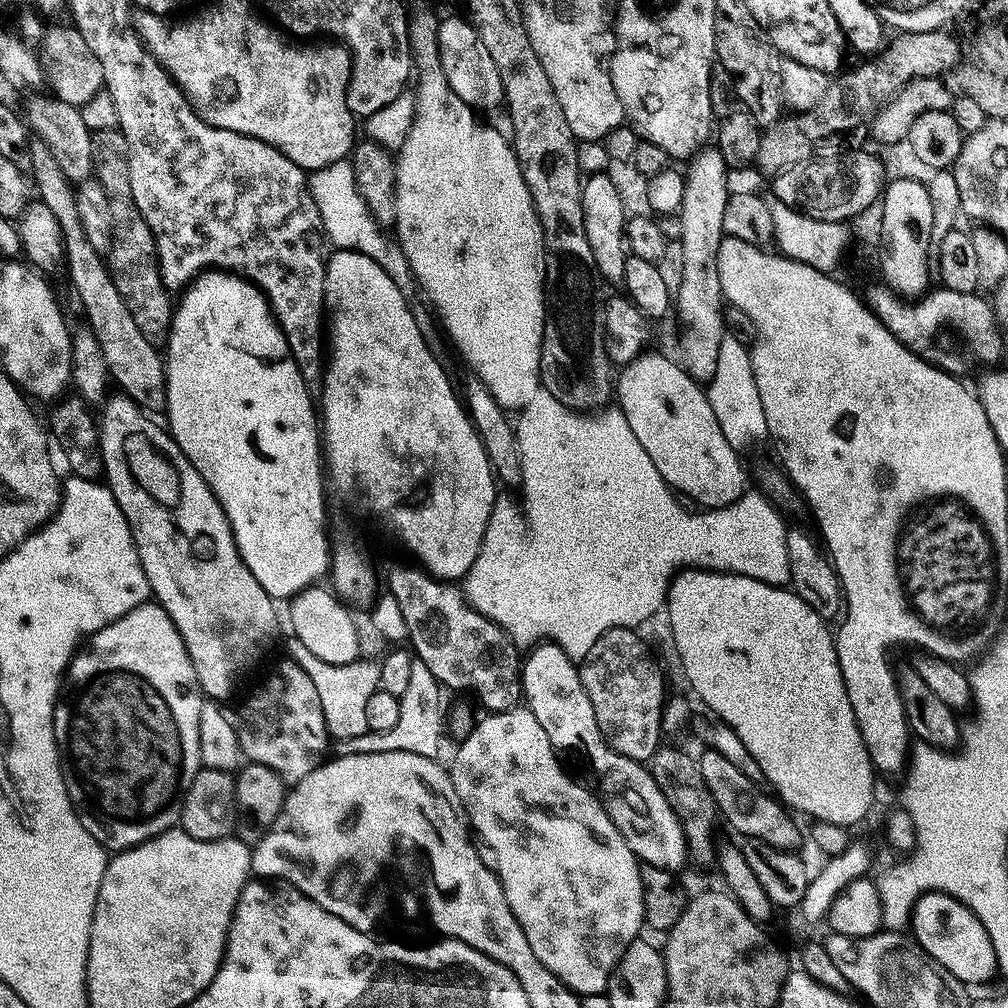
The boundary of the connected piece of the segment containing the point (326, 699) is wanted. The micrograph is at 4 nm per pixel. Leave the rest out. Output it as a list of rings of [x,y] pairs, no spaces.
[[[295,638],[289,639],[288,648],[292,651],[291,659],[314,682],[314,690],[318,690],[318,698],[322,702],[322,714],[326,718],[328,735],[333,741],[348,740],[347,742],[363,741],[364,736],[369,733],[366,722],[366,706],[370,698],[381,691],[380,664],[375,660],[361,658],[353,664],[346,666],[330,666],[322,662],[322,658],[314,658],[306,646]]]

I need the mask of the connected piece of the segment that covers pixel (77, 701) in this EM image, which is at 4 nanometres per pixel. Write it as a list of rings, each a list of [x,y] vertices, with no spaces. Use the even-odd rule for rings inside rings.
[[[155,602],[130,610],[130,614],[118,618],[118,622],[106,626],[91,637],[83,651],[73,656],[72,665],[68,668],[68,675],[64,677],[62,691],[56,705],[56,741],[60,747],[60,764],[64,767],[64,781],[72,803],[82,813],[80,818],[82,826],[86,826],[86,830],[90,830],[90,834],[94,834],[96,841],[107,848],[109,853],[119,854],[130,848],[137,848],[138,845],[161,836],[163,832],[173,831],[179,825],[182,802],[186,802],[186,794],[194,778],[202,770],[199,723],[202,720],[206,697],[200,689],[200,684],[202,684],[202,678],[194,674],[194,662],[190,662],[190,654],[186,650],[186,642],[182,634],[178,634],[178,626],[174,626],[170,614],[166,614],[166,610]]]

